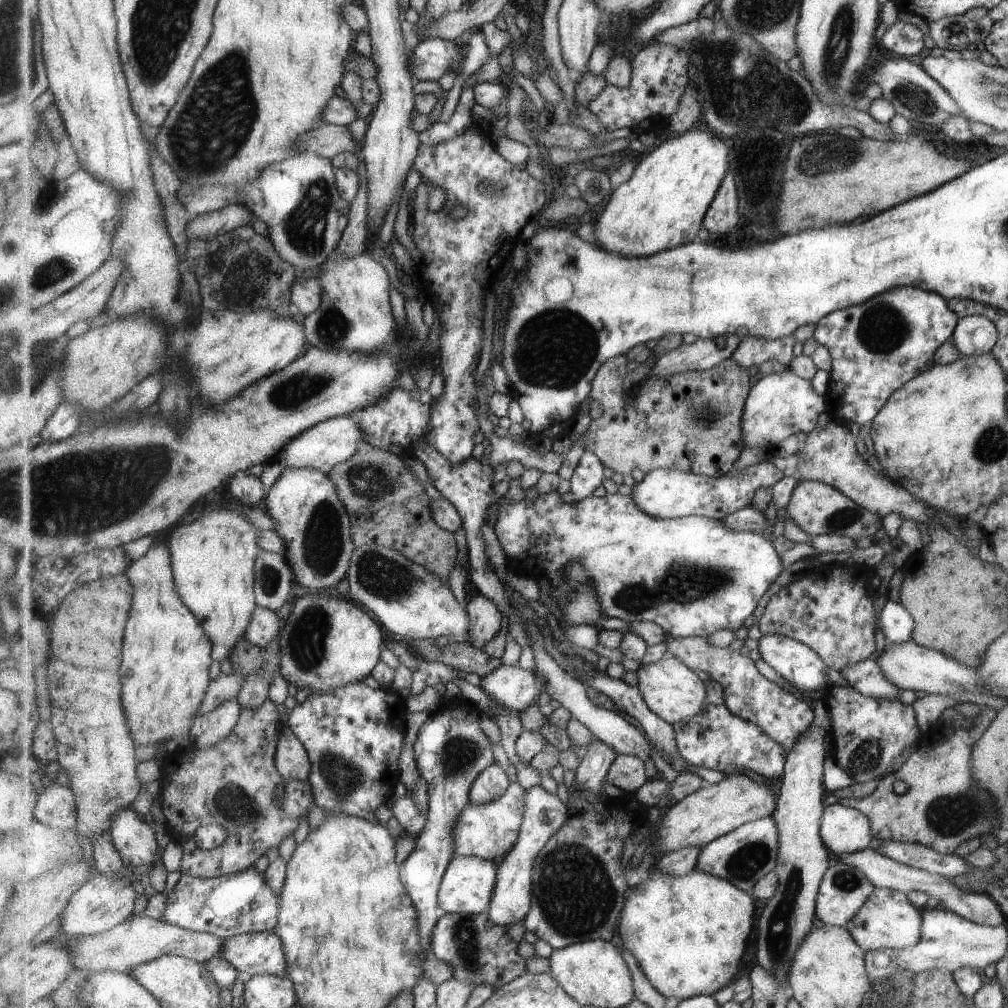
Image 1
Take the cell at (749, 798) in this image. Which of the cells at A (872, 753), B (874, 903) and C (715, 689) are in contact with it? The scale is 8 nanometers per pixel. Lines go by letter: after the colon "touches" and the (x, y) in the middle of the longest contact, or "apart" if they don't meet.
A: apart
B: apart
C: touches (733, 774)

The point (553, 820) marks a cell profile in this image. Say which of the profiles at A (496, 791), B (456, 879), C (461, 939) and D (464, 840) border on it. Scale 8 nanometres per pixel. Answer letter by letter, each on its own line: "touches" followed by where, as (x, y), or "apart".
A: apart
B: touches (495, 884)
C: touches (493, 921)
D: touches (520, 827)

